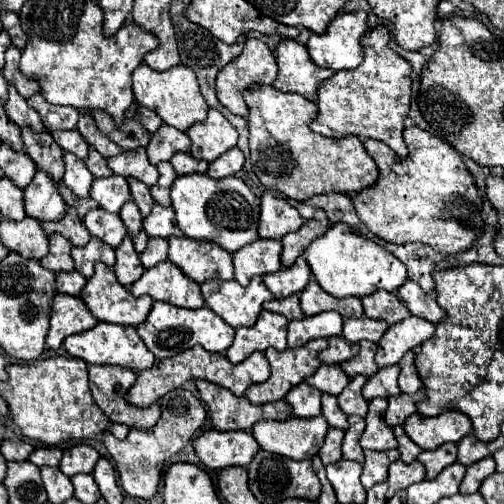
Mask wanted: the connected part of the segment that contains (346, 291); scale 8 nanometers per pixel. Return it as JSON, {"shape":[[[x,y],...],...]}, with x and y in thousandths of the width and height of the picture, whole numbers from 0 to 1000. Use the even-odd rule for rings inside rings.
{"shape":[[[683,440],[659,444],[639,472],[623,476],[607,500],[603,512],[611,516],[619,544],[627,560],[647,575],[655,587],[667,591],[722,591],[730,583],[742,583],[746,575],[766,575],[766,579],[786,579],[802,560],[806,560],[806,528],[774,504],[766,492],[746,484],[742,476],[710,464]]]}

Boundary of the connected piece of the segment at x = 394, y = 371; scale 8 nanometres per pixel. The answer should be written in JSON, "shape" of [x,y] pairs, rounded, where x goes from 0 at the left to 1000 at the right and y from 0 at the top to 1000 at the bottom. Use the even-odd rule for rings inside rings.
{"shape":[[[766,726],[766,730],[754,730],[742,746],[730,750],[722,774],[718,774],[718,786],[726,794],[738,794],[738,790],[774,790],[774,786],[790,786],[794,774],[790,774],[790,742],[794,742],[794,730],[790,726]]]}

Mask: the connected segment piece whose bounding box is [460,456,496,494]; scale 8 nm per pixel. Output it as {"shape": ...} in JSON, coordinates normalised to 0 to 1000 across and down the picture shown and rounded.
{"shape":[[[976,905],[956,909],[956,913],[933,921],[933,925],[925,929],[925,944],[921,944],[917,960],[913,960],[913,976],[917,976],[917,980],[944,976],[944,972],[952,968],[956,952],[968,948],[972,940],[980,940],[980,933],[984,933],[984,921],[980,921],[980,909],[976,909]]]}

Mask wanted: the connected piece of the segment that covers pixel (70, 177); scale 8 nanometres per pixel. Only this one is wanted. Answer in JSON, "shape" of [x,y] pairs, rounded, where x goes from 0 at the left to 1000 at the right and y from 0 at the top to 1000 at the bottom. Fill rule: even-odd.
{"shape":[[[143,302],[127,306],[127,325],[131,325],[131,341],[123,361],[159,393],[171,393],[179,381],[179,365],[187,357],[187,349],[179,349],[179,337],[171,333],[167,317],[155,317],[155,310],[147,310]]]}

